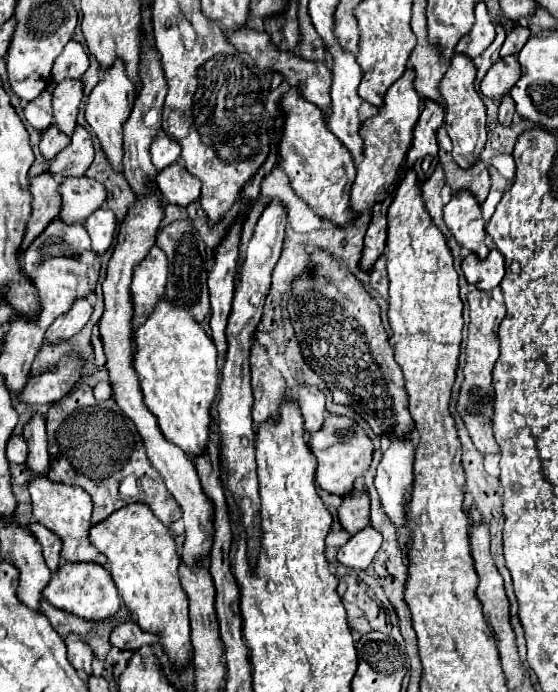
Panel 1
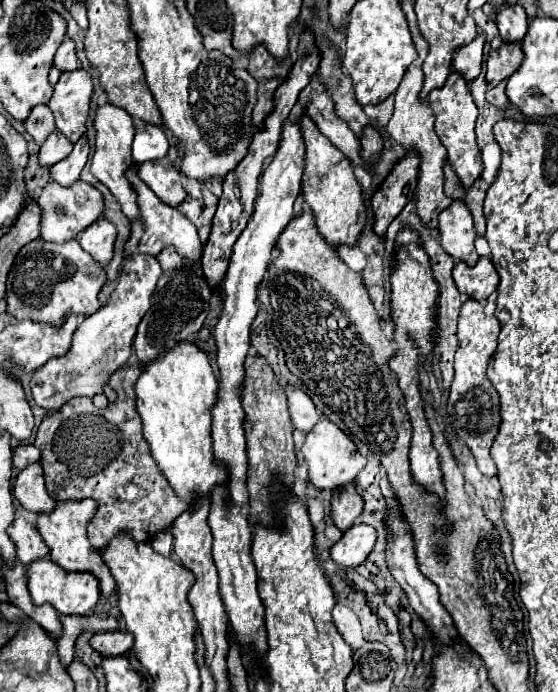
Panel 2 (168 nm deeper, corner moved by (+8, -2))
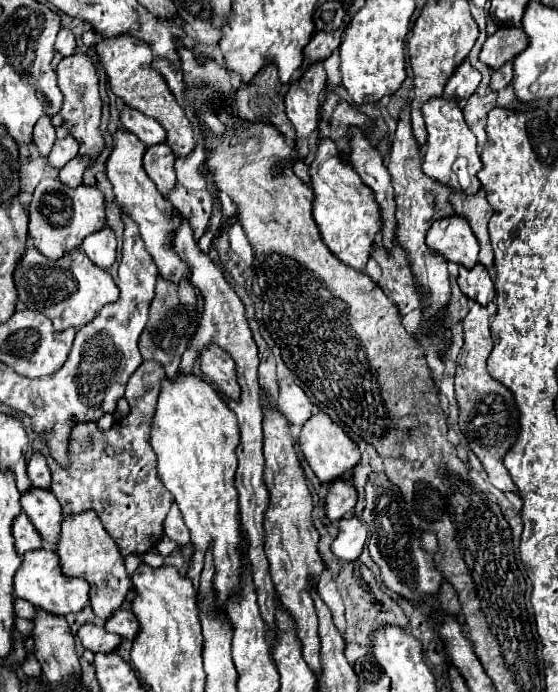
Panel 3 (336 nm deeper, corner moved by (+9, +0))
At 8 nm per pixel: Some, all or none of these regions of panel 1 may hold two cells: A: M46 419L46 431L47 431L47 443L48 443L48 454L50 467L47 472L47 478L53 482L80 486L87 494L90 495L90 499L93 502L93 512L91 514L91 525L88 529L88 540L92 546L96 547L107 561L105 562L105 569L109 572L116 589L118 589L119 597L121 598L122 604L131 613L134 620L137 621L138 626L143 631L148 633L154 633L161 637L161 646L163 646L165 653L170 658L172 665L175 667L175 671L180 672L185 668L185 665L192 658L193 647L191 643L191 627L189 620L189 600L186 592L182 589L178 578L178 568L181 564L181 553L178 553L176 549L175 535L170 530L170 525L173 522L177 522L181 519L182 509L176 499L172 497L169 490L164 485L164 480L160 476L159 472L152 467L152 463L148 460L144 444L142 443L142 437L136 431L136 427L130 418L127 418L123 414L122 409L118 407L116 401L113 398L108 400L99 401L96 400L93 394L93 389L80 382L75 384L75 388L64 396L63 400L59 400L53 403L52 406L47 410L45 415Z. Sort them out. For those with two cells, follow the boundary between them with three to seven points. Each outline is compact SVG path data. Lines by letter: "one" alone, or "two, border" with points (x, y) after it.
A: two, border (91, 525), (104, 519), (124, 504), (139, 501), (145, 502), (155, 517), (169, 528)

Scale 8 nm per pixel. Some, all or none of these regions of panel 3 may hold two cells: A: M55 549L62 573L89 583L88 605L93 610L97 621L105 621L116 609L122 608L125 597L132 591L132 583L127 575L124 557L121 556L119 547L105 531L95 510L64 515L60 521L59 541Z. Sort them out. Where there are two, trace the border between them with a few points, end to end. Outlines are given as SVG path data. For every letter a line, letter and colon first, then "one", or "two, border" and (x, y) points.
A: one

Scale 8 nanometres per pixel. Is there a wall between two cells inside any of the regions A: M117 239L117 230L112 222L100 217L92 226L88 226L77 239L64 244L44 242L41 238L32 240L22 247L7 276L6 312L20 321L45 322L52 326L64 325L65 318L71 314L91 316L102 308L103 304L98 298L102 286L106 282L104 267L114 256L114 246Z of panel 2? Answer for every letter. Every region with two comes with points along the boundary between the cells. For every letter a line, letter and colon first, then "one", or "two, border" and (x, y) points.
A: two, border (78, 238), (79, 244), (103, 267)

